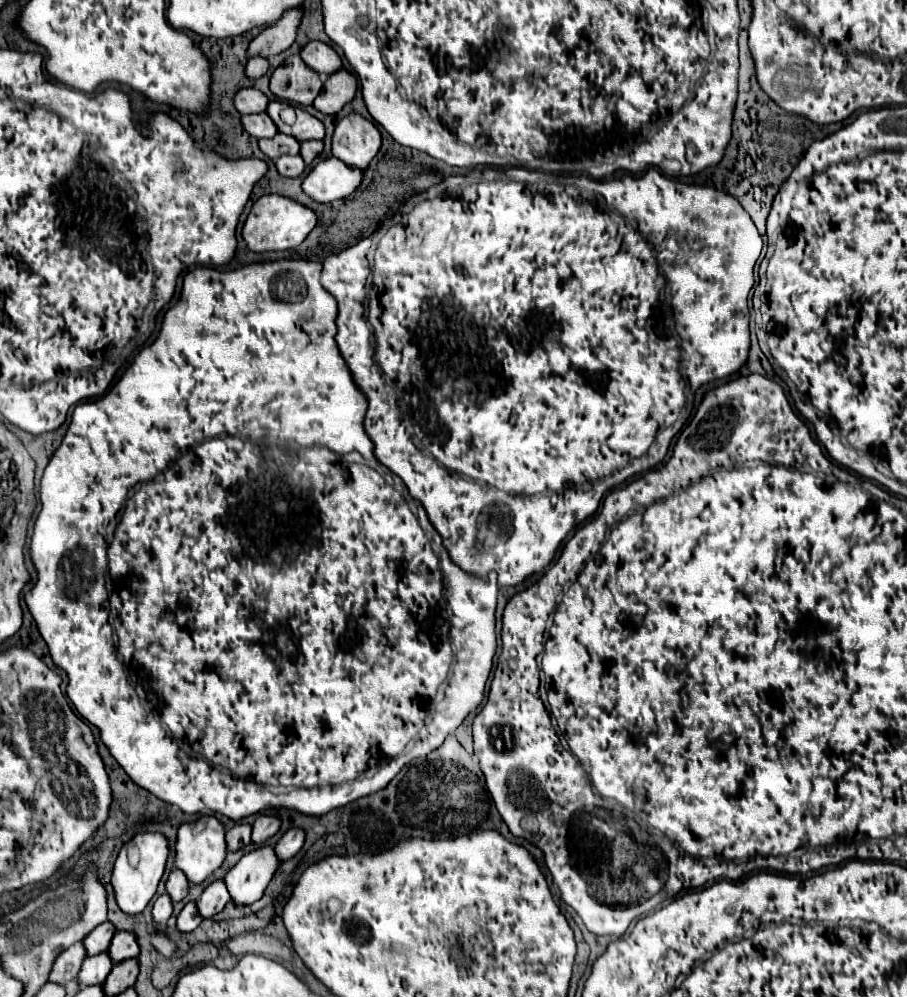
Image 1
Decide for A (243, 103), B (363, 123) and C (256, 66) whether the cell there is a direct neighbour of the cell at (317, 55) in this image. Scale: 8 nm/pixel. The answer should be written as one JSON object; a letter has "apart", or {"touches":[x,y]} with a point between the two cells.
{"A":"apart","B":"apart","C":"apart"}

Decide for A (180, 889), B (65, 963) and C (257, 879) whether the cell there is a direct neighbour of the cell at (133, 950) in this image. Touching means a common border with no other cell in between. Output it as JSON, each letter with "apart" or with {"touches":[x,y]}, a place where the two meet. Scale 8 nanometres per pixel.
{"A":"apart","B":"apart","C":"apart"}

